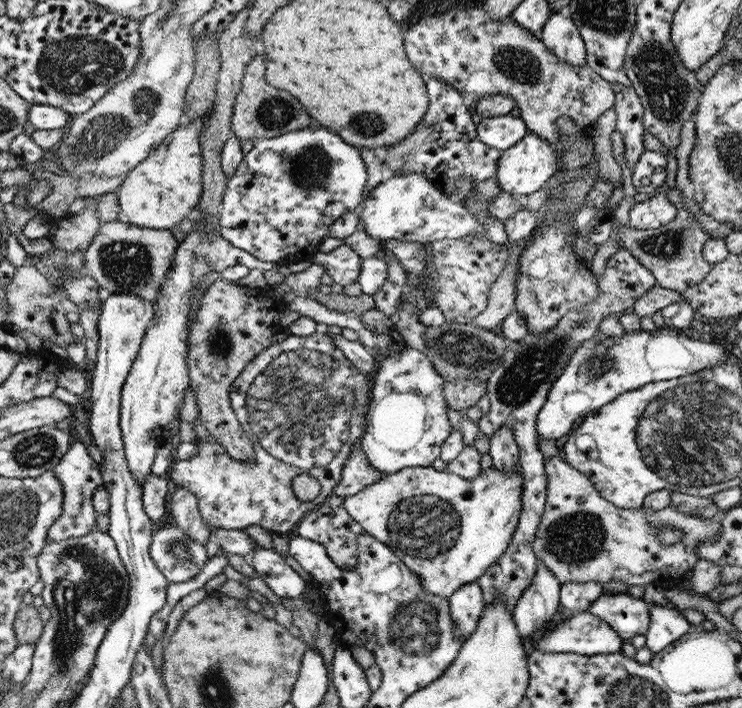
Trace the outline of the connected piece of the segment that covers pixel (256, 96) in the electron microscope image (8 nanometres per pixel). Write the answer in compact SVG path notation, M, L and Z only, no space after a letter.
M256 55L246 67L243 79L241 80L240 93L236 98L233 116L230 125L233 136L241 141L252 141L262 138L280 137L280 134L291 133L292 131L307 129L310 124L310 116L300 106L300 102L290 96L288 92L280 92L266 84L266 70L264 58Z

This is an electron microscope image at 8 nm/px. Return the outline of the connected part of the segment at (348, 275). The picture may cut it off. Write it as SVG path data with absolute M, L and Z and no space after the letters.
M346 245L338 246L332 252L316 253L312 260L325 268L326 274L333 282L342 286L354 282L359 277L362 261L360 255Z

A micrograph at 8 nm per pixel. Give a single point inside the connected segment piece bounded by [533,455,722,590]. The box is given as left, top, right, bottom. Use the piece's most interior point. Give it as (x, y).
(582, 537)

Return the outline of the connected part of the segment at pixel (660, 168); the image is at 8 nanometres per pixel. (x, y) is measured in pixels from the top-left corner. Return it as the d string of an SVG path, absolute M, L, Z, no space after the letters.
M643 151L640 161L635 165L632 184L637 192L654 193L668 176L666 156L657 151Z

